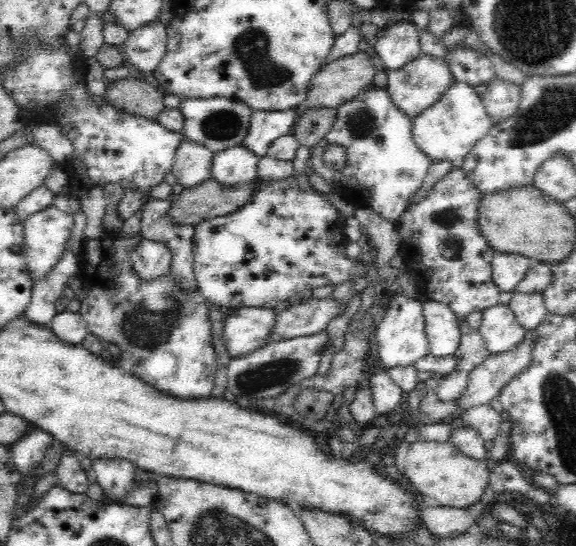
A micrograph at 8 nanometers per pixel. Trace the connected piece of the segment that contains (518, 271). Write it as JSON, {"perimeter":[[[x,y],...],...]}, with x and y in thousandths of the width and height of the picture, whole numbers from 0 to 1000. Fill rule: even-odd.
{"perimeter":[[[861,462],[851,484],[852,507],[866,533],[891,535],[918,493],[918,473],[901,465]]]}

